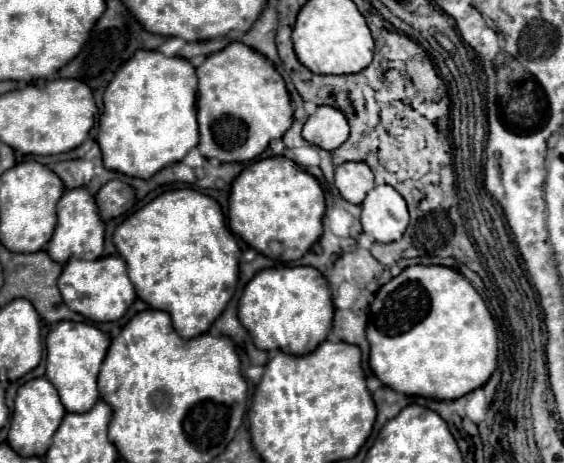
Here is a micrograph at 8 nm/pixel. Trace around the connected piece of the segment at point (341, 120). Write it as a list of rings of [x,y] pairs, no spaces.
[[[318,106],[318,110],[308,116],[302,138],[322,150],[336,150],[348,140],[348,120],[334,106]]]

